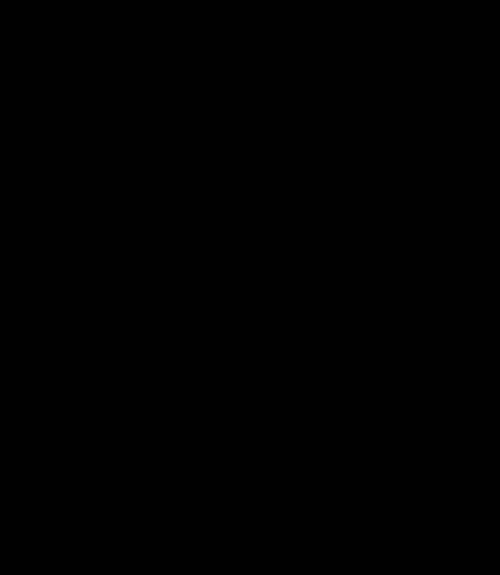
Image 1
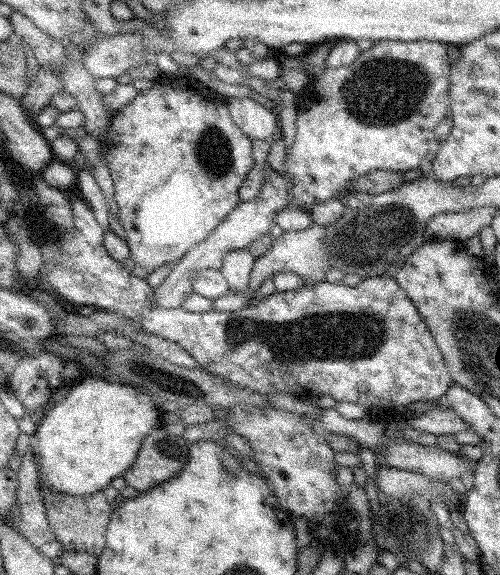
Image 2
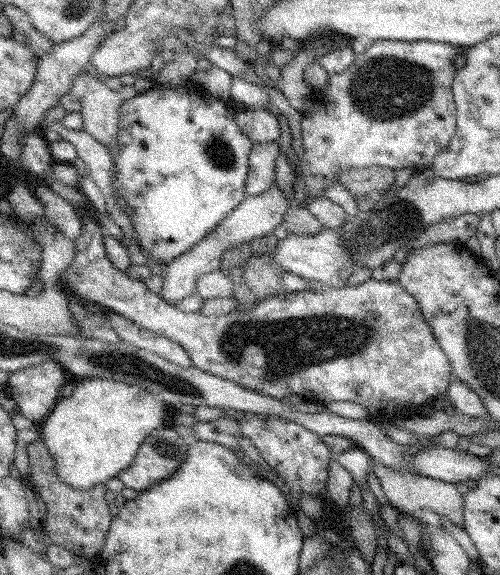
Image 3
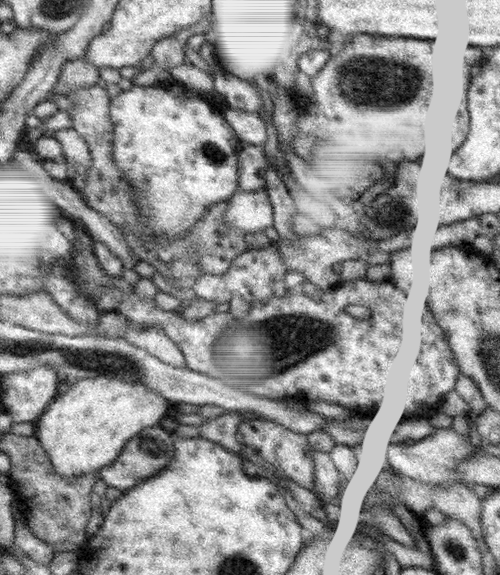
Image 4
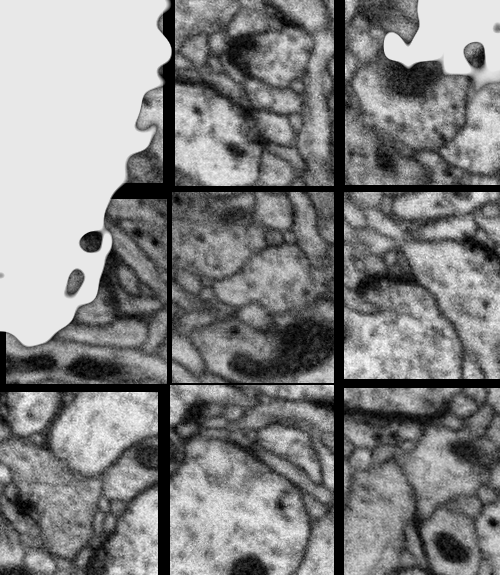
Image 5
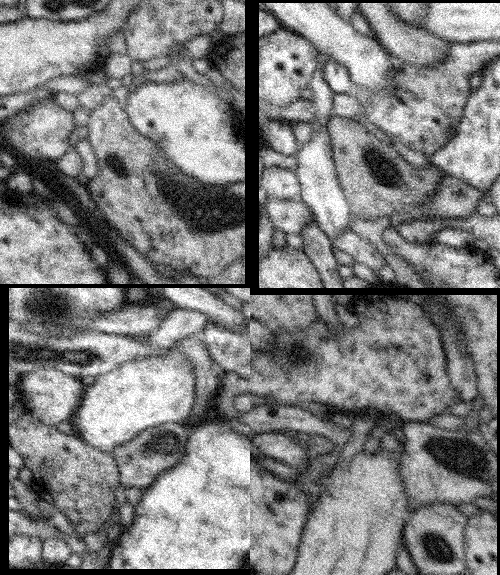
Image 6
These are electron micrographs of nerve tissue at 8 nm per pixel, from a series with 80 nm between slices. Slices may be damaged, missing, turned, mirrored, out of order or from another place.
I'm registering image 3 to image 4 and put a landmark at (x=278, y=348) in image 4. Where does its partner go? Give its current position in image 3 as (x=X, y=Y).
(x=294, y=351)

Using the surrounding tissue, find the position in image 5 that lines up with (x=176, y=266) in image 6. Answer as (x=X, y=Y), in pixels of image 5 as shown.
(x=186, y=269)

